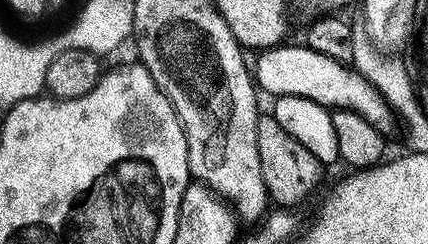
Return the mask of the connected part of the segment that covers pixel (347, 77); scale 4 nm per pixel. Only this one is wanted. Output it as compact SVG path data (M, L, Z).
M307 45L300 47L269 47L261 50L254 59L254 82L261 92L271 97L287 97L289 99L309 99L329 109L353 111L362 117L372 119L372 97L374 90L366 77L349 64L340 63L334 57L326 57Z

